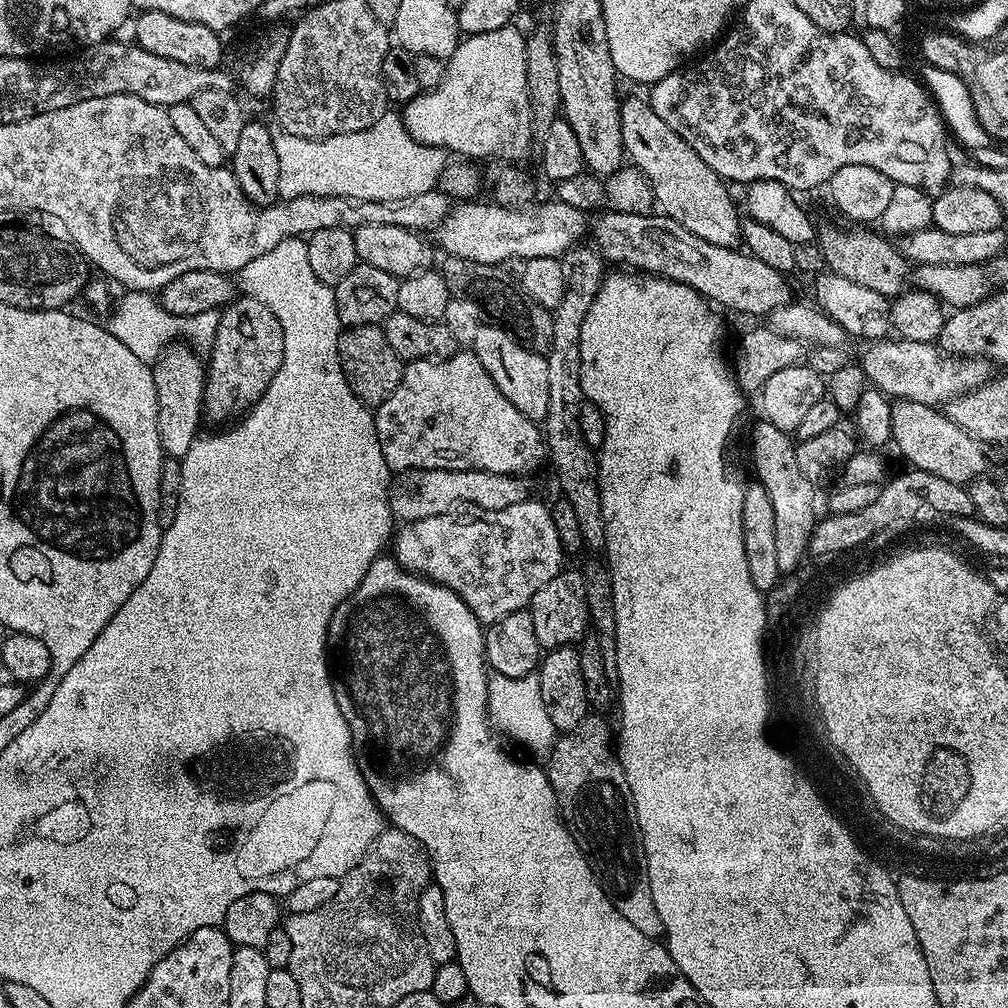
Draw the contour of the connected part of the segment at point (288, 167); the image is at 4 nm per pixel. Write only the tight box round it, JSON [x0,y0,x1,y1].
[273,111,445,200]

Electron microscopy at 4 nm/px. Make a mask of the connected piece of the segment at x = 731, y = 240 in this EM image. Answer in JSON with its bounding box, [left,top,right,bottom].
[620,96,742,248]

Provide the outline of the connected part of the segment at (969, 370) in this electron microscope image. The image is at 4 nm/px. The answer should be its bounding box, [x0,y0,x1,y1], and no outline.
[858,338,994,405]

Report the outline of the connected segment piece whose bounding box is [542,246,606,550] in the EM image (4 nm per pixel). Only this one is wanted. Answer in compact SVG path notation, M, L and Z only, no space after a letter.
M577 246L565 252L562 263L566 269L564 273L564 293L562 302L552 312L554 322L554 342L550 342L550 350L546 353L548 365L550 403L546 409L546 418L542 422L542 435L546 441L546 456L552 460L552 468L556 471L556 480L560 483L563 499L569 500L578 516L578 525L581 527L581 538L589 548L604 547L604 535L606 526L602 518L602 498L600 497L600 465L597 453L590 446L586 446L586 438L582 438L582 425L578 423L578 410L585 403L584 391L582 390L582 322L586 322L586 314L590 314L590 306L600 289L600 283L606 275L606 261L595 247Z

